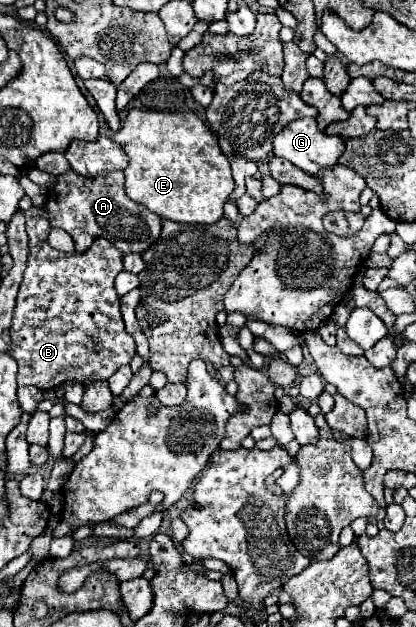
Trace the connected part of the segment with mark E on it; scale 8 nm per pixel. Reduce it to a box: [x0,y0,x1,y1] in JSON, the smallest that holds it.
[113,110,235,224]

